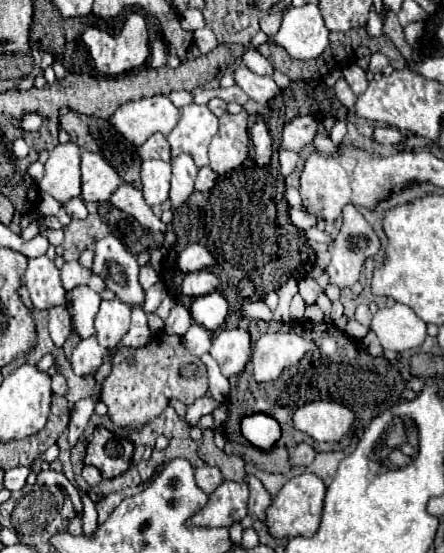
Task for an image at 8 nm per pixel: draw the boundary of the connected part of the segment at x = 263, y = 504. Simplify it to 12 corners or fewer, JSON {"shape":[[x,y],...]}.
{"shape":[[247,476],[251,490],[249,514],[265,520],[271,496],[255,476]]}

